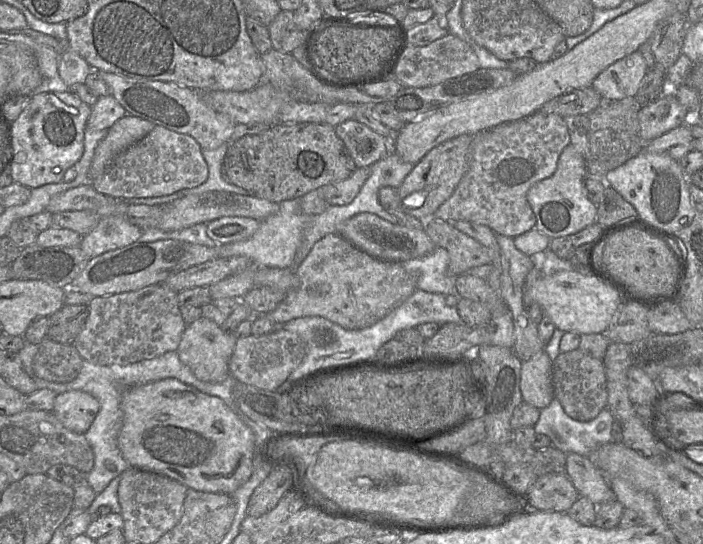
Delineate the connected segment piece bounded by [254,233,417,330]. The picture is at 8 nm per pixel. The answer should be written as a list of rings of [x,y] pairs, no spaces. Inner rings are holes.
[[[328,233],[317,241],[308,255],[300,264],[294,265],[293,269],[300,279],[300,286],[286,292],[284,299],[273,311],[254,315],[265,315],[276,324],[285,324],[300,317],[319,316],[344,329],[357,330],[372,326],[381,320],[417,289],[415,277],[404,269],[401,262],[375,258],[353,245],[339,233]]]

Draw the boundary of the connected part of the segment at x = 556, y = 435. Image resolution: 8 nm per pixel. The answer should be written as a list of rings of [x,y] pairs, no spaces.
[[[554,397],[547,407],[540,410],[539,419],[533,426],[533,429],[536,434],[548,436],[552,441],[552,445],[565,454],[572,452],[589,457],[600,446],[613,443],[613,436],[611,435],[613,422],[614,417],[606,407],[590,421],[581,422],[574,420],[565,413],[558,399]]]

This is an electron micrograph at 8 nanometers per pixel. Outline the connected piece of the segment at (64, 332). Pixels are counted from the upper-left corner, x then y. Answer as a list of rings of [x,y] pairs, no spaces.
[[[64,304],[48,317],[46,337],[61,344],[74,344],[88,314],[88,304]]]

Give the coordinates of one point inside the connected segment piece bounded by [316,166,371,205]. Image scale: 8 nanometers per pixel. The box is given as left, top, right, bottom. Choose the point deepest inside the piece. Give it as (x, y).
(343, 192)

